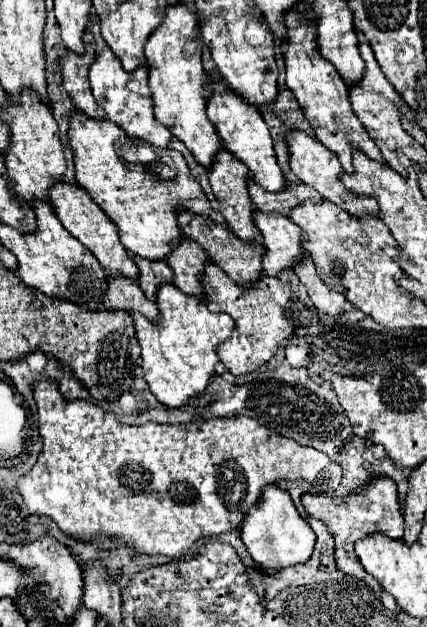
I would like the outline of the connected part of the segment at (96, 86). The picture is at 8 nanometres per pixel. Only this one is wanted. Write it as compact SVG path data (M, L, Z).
M105 48L101 54L95 56L89 70L93 96L105 110L107 118L113 120L119 128L123 128L129 136L145 140L157 148L167 148L171 142L171 132L153 116L153 100L147 86L147 78L149 78L149 72L146 64L138 67L137 72L125 72L121 68L121 62L117 60L117 56L113 56L109 48Z

